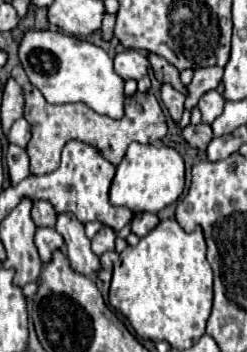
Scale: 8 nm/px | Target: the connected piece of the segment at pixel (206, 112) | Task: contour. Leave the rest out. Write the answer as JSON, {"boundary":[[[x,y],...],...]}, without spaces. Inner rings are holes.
{"boundary":[[[217,90],[203,94],[199,100],[199,110],[203,114],[203,122],[213,124],[213,120],[223,112],[223,104],[225,104],[225,98]]]}

